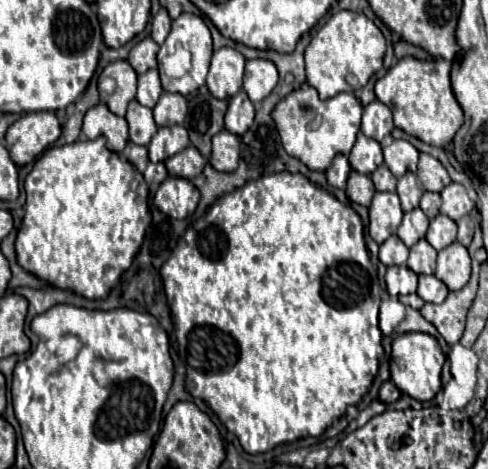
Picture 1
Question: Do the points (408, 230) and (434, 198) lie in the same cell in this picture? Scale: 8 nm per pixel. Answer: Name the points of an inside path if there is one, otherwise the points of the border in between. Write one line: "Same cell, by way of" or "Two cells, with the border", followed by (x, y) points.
Two cells, with the border (419, 206), (423, 210), (423, 213), (425, 213), (425, 215), (427, 215), (427, 217), (430, 220)

